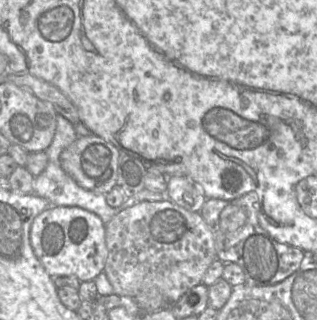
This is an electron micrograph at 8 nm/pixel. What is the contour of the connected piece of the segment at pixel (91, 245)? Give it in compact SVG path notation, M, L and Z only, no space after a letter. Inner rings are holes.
M50 206L37 215L30 229L30 243L36 257L51 277L71 276L79 281L93 281L104 271L107 259L105 224L90 211L75 206Z

